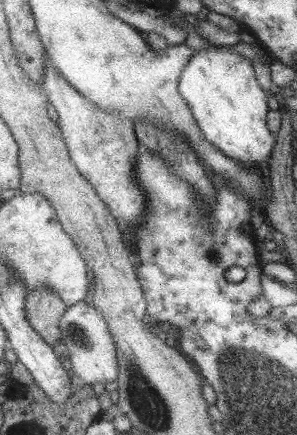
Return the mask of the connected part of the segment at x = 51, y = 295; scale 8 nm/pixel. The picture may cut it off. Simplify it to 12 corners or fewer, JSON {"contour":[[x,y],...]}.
{"contour":[[52,288],[30,291],[29,322],[53,347],[68,307]]}

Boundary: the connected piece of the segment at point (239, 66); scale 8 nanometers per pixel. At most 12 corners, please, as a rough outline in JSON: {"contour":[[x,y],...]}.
{"contour":[[195,52],[177,90],[209,144],[266,173],[276,136],[250,60]]}

